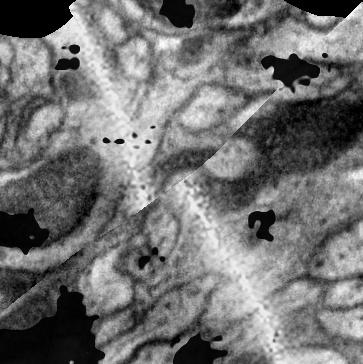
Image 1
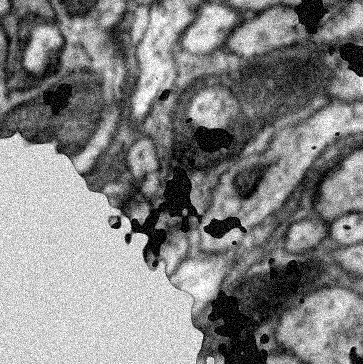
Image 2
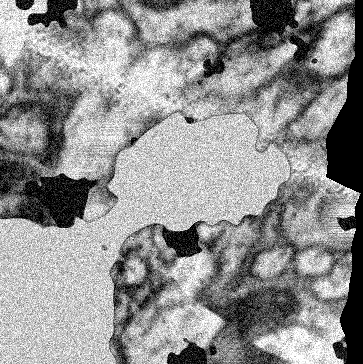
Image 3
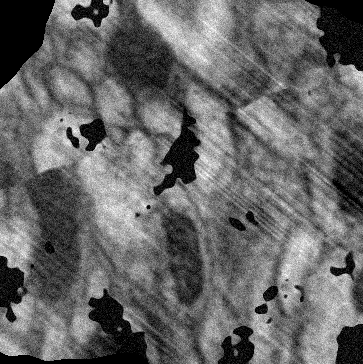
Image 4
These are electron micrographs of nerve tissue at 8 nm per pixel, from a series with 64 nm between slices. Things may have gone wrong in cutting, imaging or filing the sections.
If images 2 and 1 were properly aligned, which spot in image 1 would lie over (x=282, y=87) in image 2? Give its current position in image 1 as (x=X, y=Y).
(x=301, y=143)

